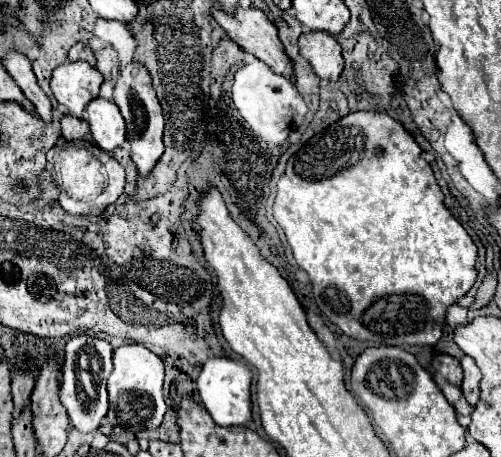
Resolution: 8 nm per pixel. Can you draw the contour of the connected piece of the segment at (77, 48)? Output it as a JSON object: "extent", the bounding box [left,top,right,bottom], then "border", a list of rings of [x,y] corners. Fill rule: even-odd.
{"extent":[68,42,96,66],"border":[[[76,42],[76,44],[70,48],[68,60],[72,60],[72,62],[74,62],[74,60],[84,60],[84,62],[88,62],[90,66],[96,64],[96,58],[94,58],[90,46],[88,46],[88,44],[82,44],[82,42]]]}

